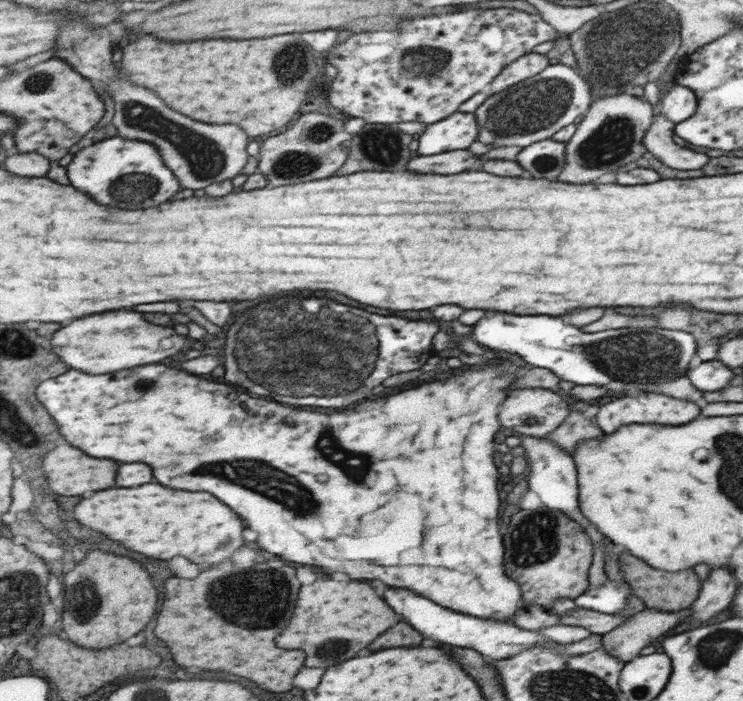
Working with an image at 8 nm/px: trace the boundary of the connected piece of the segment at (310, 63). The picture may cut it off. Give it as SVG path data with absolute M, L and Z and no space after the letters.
M284 34L284 36L272 36L272 38L258 38L258 40L226 40L226 38L218 38L218 40L194 40L194 42L164 42L158 40L154 36L142 36L136 42L128 44L122 50L122 60L120 60L120 68L124 70L124 78L130 80L136 86L144 86L148 90L152 90L156 96L160 96L170 108L174 108L180 114L190 114L192 120L200 120L200 122L208 122L208 124L238 124L246 134L253 138L262 136L268 132L274 132L278 128L284 130L286 124L294 118L294 114L298 112L298 108L302 106L302 100L306 98L306 92L310 88L310 84L314 82L314 78L318 76L320 67L314 58L315 50L301 39L300 34Z

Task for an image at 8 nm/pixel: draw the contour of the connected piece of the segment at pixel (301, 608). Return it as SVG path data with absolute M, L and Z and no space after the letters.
M318 580L300 588L294 616L286 630L276 638L276 646L284 650L304 650L308 668L330 668L354 658L380 634L398 624L398 620L400 616L390 610L366 582Z

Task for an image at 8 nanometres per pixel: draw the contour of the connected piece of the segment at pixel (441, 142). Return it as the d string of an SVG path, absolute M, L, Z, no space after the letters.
M456 112L427 125L419 134L418 154L430 156L441 152L467 149L478 138L478 123L475 114Z

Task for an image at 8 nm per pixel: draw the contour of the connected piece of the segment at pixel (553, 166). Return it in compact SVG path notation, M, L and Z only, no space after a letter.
M544 139L524 147L516 155L515 161L534 178L557 180L565 167L565 148L566 142Z

